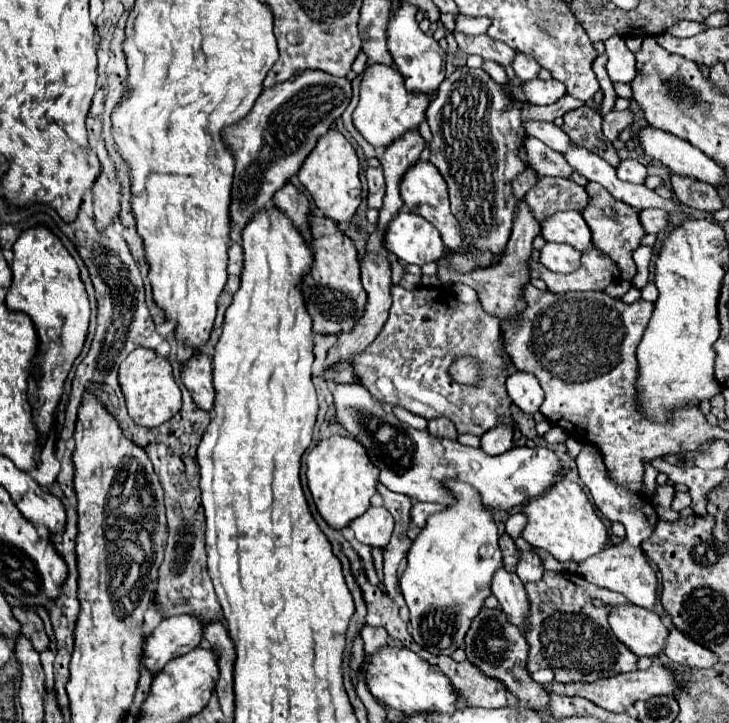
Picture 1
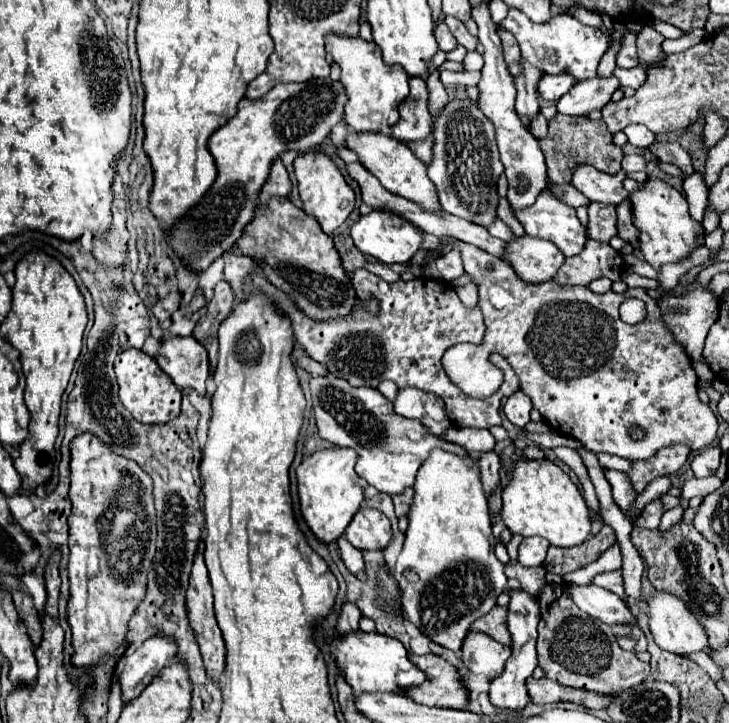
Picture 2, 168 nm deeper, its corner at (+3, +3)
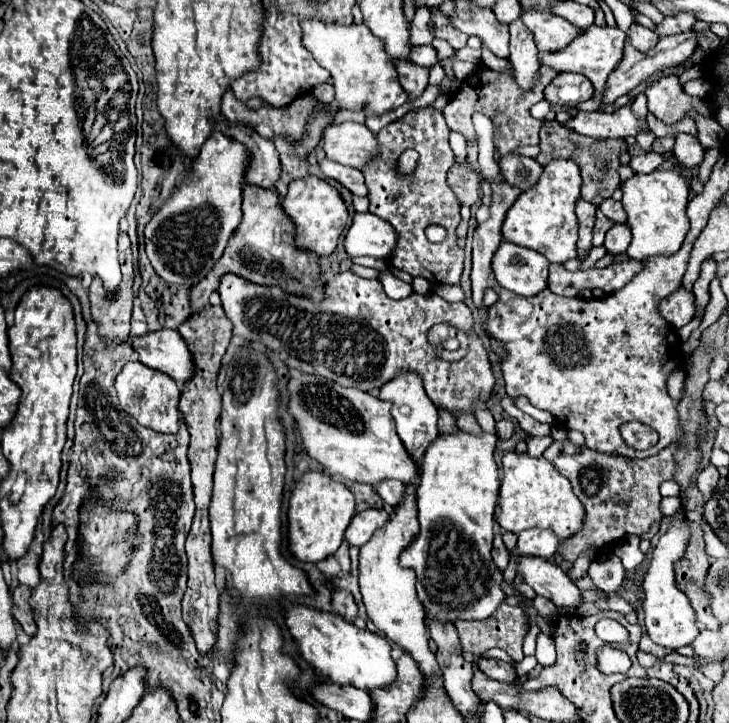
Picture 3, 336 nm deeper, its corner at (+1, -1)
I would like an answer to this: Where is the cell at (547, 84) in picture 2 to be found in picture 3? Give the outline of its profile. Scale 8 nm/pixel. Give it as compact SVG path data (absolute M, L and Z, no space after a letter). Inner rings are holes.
M562 72L558 74L544 90L544 96L554 106L576 106L584 100L590 100L594 94L592 82L584 74Z

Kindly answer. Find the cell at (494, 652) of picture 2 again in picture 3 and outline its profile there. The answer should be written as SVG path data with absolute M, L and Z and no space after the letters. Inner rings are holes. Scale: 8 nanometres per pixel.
M482 658L480 660L480 670L486 672L490 678L498 680L498 682L516 682L516 672L514 668L508 664L508 662L502 662L502 660L486 660Z

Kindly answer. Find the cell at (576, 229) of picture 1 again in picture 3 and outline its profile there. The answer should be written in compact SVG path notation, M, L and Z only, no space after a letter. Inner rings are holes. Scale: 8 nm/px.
M556 158L542 166L538 182L528 188L506 212L502 224L502 238L536 250L548 258L548 262L564 264L570 258L576 258L576 240L578 240L578 220L576 220L576 202L580 200L580 168L568 158Z

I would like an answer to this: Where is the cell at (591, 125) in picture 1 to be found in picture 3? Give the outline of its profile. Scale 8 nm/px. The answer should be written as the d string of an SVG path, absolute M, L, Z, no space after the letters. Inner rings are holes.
M556 120L546 122L540 130L540 154L534 158L538 164L550 162L552 158L572 158L582 172L582 198L594 206L600 206L606 198L614 194L614 190L620 186L618 156L626 152L624 140L604 140L604 142L592 142L592 138L580 138L580 134L572 134L564 130L564 126Z

